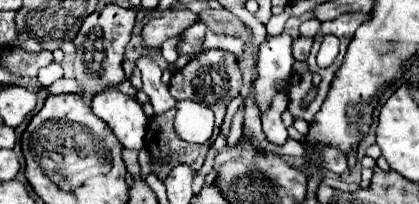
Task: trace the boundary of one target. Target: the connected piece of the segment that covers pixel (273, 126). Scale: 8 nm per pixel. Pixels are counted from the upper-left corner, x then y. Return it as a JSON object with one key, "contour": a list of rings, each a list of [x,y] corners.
{"contour":[[[278,92],[276,100],[272,100],[272,108],[268,108],[268,112],[262,114],[262,128],[264,128],[266,140],[276,146],[282,146],[288,138],[288,130],[282,122],[282,112],[286,110],[286,106],[288,106],[286,94]]]}

